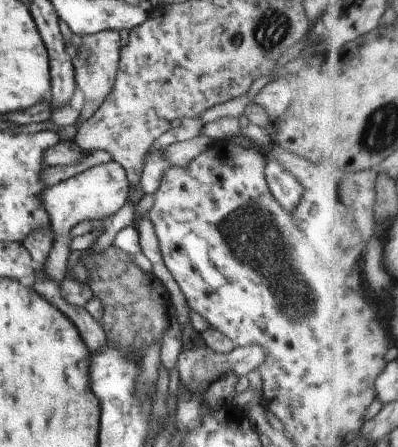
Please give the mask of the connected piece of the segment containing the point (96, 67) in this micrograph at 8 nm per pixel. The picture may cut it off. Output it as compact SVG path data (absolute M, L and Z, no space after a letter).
M103 30L96 34L85 34L79 36L77 41L77 54L72 64L77 85L84 93L83 109L80 111L79 119L77 119L79 121L77 127L69 125L69 127L59 128L58 138L60 141L73 141L80 125L91 118L95 114L95 111L101 107L101 103L105 101L105 98L109 95L109 91L113 91L113 83L115 83L119 65L121 47L118 31Z

